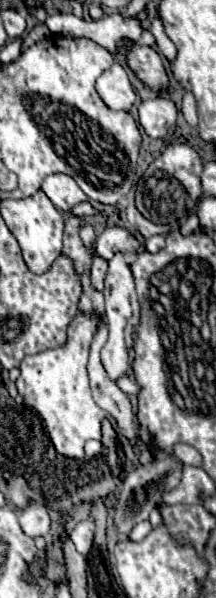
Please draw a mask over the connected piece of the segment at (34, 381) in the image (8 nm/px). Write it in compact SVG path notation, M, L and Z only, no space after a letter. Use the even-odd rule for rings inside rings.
M80 314L72 320L70 334L66 346L56 350L44 350L34 356L26 356L20 364L20 378L16 380L18 394L24 398L24 404L34 408L48 430L48 436L60 456L82 460L86 440L101 440L102 420L106 412L92 400L86 362L88 362L88 346L92 334L96 332L96 318L88 314L88 318L80 318Z

